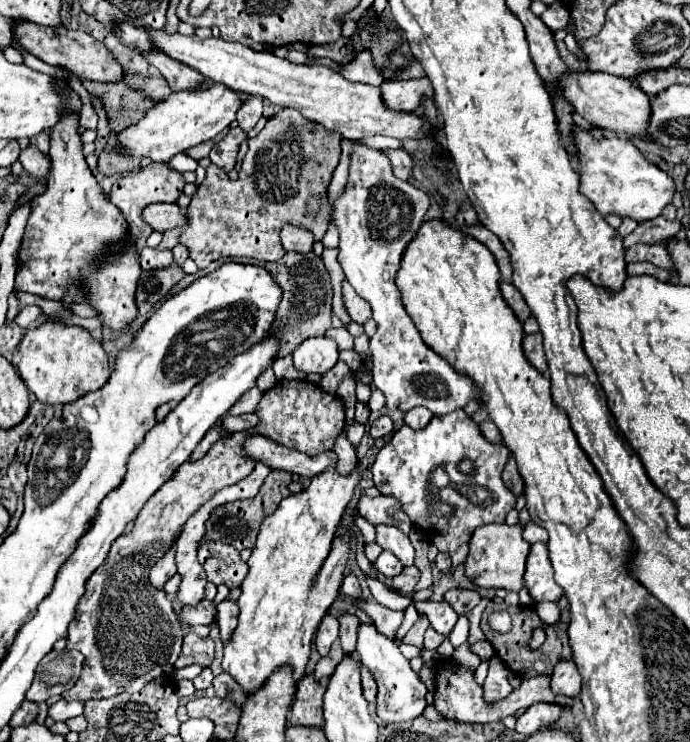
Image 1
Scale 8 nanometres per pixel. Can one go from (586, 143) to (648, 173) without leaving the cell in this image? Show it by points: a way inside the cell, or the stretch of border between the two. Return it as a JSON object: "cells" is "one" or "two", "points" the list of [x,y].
{"cells":"one","points":[[614,171]]}

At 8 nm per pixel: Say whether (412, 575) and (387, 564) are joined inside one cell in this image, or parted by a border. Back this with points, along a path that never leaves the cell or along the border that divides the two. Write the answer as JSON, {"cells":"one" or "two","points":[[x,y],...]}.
{"cells":"two","points":[[376,570],[379,570],[383,575],[385,575],[385,577],[393,578],[395,577],[395,575],[398,575],[404,569],[404,567]]}

